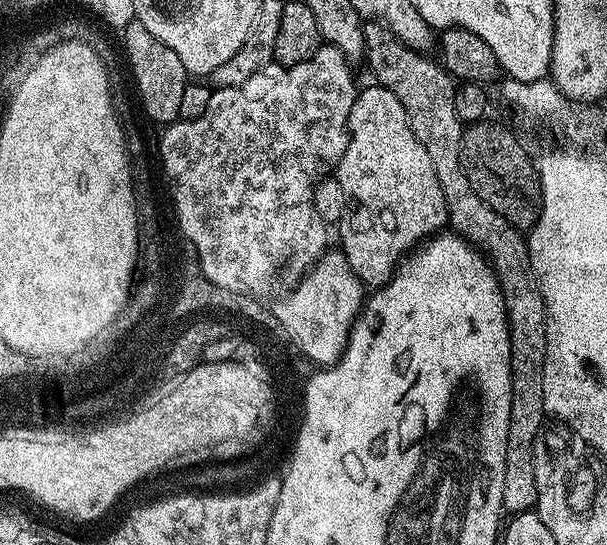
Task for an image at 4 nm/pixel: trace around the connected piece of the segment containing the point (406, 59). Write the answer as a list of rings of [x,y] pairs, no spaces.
[[[401,40],[397,42],[397,46],[399,56],[385,60],[381,66],[377,64],[377,68],[369,68],[370,75],[383,87],[393,90],[401,106],[405,106],[413,134],[422,142],[425,150],[429,150],[429,158],[433,158],[437,180],[451,182],[451,192],[457,194],[459,202],[465,200],[482,202],[481,194],[473,190],[461,162],[465,124],[457,116],[454,102],[456,81],[438,59],[430,60],[430,55],[418,52],[407,45],[401,46]]]

